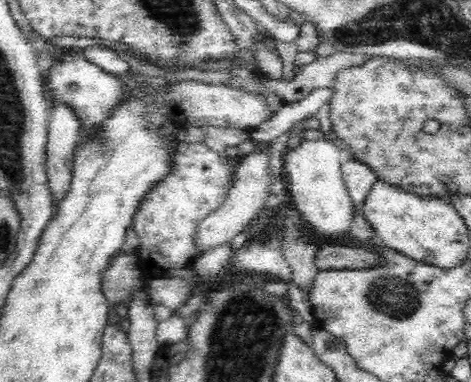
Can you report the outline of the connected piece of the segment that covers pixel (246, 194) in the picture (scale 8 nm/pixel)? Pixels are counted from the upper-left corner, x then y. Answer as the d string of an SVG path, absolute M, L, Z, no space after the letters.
M261 143L250 155L237 159L236 179L232 184L225 204L219 210L207 216L198 226L196 244L199 248L210 251L212 248L217 248L221 244L229 242L255 219L257 213L267 204L267 198L270 196L270 186L275 180L269 163L269 158L271 158L270 148L271 143Z

